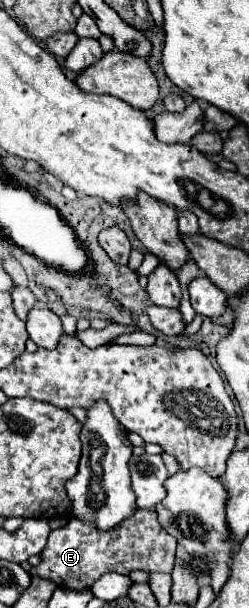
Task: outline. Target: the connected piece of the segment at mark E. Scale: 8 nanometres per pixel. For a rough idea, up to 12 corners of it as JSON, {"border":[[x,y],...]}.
{"border":[[153,509],[101,533],[51,531],[29,575],[85,591],[109,571],[171,573],[177,541]]}

